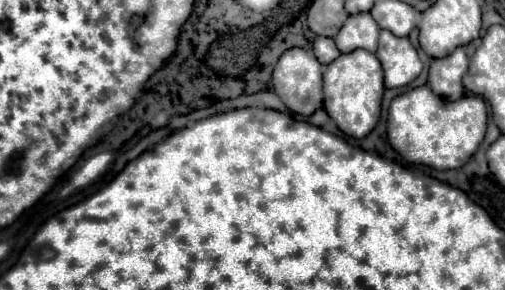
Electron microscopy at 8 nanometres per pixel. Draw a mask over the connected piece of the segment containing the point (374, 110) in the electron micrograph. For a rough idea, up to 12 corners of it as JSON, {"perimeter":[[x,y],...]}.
{"perimeter":[[365,49],[323,73],[325,111],[363,139],[379,121],[383,69]]}

